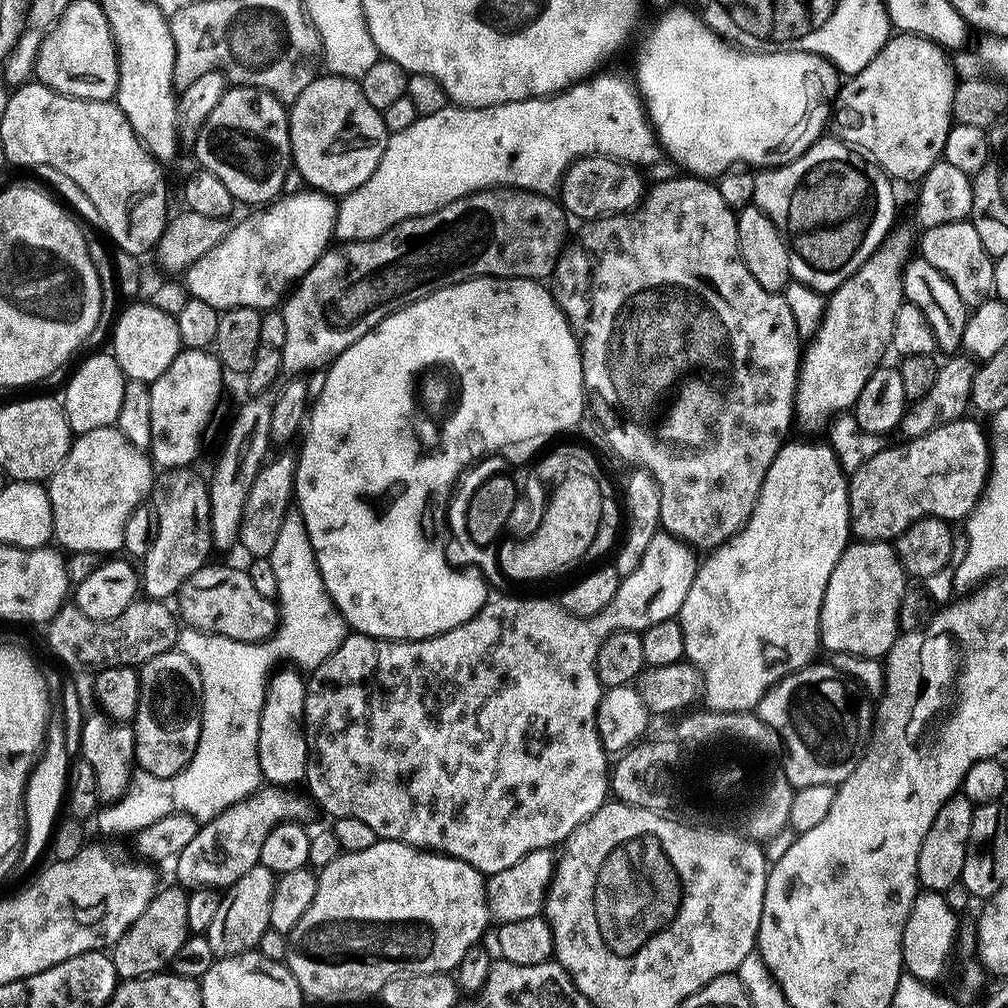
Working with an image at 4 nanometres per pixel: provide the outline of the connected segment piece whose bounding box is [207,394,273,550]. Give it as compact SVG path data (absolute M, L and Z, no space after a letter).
M256 394L240 408L240 413L232 420L228 428L228 437L220 448L220 457L216 460L216 470L207 481L210 498L210 534L213 549L236 548L242 526L242 510L246 510L246 497L250 495L250 486L254 478L264 467L270 438L270 410L273 397L268 394Z

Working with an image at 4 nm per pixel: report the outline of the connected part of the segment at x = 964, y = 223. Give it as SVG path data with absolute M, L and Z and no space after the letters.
M971 219L942 222L942 226L923 229L918 236L918 252L943 276L950 278L950 282L954 282L954 288L964 304L982 304L993 295L994 257L986 250L986 246L982 246L982 238L978 238L978 230L974 230Z

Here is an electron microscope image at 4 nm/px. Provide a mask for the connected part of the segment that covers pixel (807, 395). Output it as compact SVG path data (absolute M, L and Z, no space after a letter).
M893 227L874 254L827 297L820 325L802 352L794 411L797 425L820 428L835 412L851 409L870 374L881 367L880 359L892 343L894 318L906 303L904 267L914 256L914 232L912 236L910 229L900 227Z

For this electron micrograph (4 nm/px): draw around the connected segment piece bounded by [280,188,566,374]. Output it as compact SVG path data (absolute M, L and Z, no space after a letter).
M490 188L487 192L475 192L469 196L458 198L454 202L442 206L442 210L434 210L430 214L422 214L398 222L393 228L386 230L373 240L349 240L329 247L328 251L323 252L318 258L318 262L314 262L314 266L309 272L287 293L286 299L283 301L282 311L286 318L286 342L280 347L283 371L285 373L292 372L288 374L311 374L323 369L331 364L336 357L343 354L354 342L358 342L370 330L374 330L374 326L378 326L378 322L382 322L399 308L407 308L414 301L424 299L429 292L437 291L445 284L458 284L472 276L521 276L524 280L537 282L551 277L552 270L556 266L556 258L560 255L562 245L565 243L564 220L566 221L566 213L563 207L551 195L525 192L523 188Z

